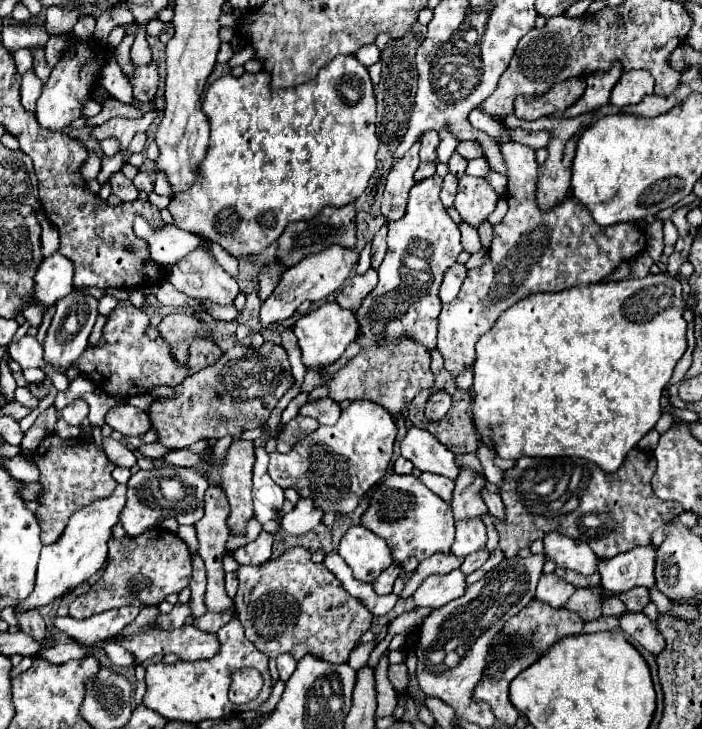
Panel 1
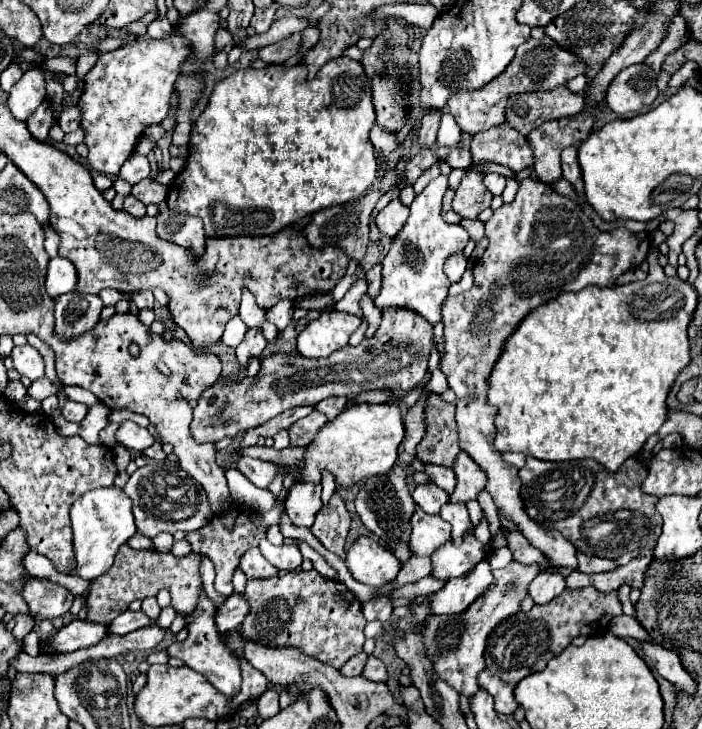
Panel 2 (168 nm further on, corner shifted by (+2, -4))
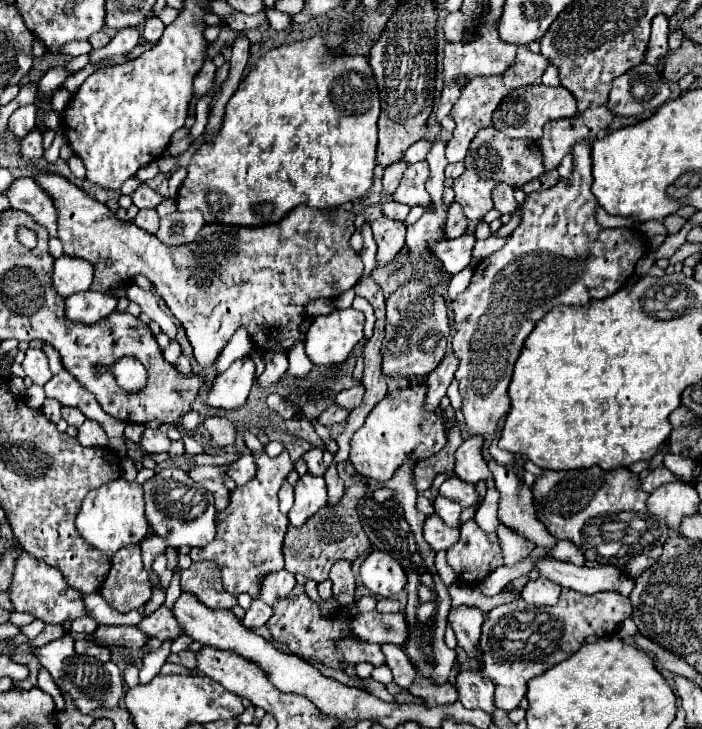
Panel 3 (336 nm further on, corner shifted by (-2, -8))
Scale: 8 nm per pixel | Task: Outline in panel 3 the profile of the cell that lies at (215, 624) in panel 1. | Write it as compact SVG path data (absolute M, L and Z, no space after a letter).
M258 599L252 601L252 605L246 609L246 615L242 619L244 627L262 627L272 617L272 607L266 603L260 603Z

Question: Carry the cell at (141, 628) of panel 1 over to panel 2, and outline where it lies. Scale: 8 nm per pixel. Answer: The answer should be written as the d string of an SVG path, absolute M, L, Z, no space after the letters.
M202 593L200 597L200 603L198 607L189 614L192 622L186 625L188 630L188 639L184 643L172 643L168 647L168 655L170 657L178 657L182 659L188 667L192 667L194 671L202 673L204 677L208 677L208 681L218 689L222 691L224 695L232 697L240 691L240 683L242 683L242 677L240 677L240 665L238 665L238 659L232 655L232 651L220 641L220 633L216 631L216 625L214 625L214 615L216 613L216 606L213 602Z

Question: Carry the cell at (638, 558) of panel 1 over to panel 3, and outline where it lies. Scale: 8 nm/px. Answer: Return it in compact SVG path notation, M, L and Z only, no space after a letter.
M558 541L558 545L552 549L552 555L556 559L562 559L562 561L572 561L578 567L586 565L586 559L584 559L582 551L572 541Z

